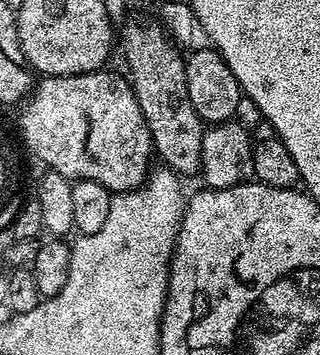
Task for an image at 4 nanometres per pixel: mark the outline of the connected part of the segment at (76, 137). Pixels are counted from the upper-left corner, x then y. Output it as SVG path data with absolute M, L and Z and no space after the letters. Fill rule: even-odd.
M107 70L40 78L34 84L29 98L22 104L19 127L23 130L23 139L28 149L44 163L44 168L56 171L70 181L97 181L113 193L134 191L136 187L144 186L153 167L151 134L130 82L124 76L122 79Z

